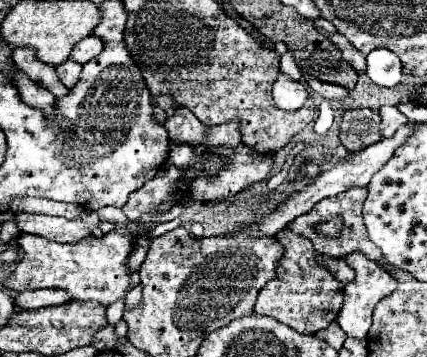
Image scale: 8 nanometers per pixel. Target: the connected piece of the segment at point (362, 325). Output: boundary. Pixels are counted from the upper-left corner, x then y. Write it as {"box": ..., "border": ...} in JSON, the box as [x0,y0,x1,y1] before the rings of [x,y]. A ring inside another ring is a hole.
{"box":[336,252,396,340],"border":[[[352,252],[346,256],[346,262],[352,266],[352,270],[356,272],[354,280],[346,286],[344,290],[344,306],[336,318],[336,322],[340,324],[340,328],[352,336],[352,338],[358,338],[358,340],[366,340],[366,334],[368,334],[368,328],[372,326],[372,310],[374,306],[386,298],[394,288],[396,288],[396,280],[392,274],[388,274],[386,270],[382,270],[376,262],[368,260],[362,252]]]}

